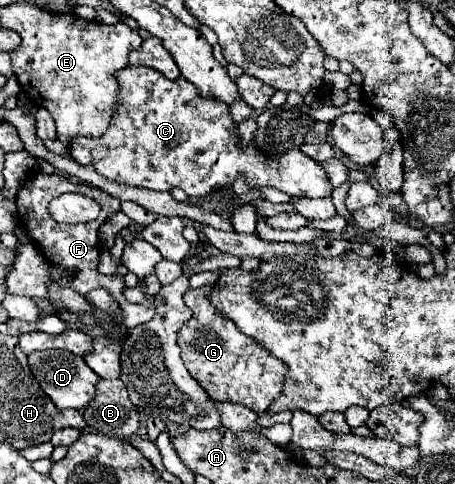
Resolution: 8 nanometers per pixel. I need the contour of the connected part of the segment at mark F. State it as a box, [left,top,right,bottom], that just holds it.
[17,174,155,328]

